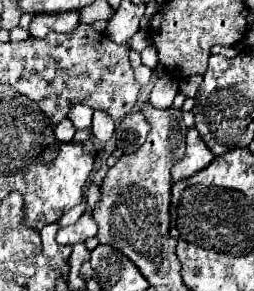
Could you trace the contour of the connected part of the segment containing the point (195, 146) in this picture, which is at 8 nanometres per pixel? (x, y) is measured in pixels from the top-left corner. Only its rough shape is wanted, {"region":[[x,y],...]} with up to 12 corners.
{"region":[[198,130],[186,132],[186,154],[170,170],[172,180],[204,170],[214,154]]}

